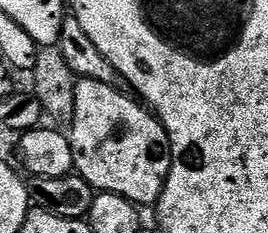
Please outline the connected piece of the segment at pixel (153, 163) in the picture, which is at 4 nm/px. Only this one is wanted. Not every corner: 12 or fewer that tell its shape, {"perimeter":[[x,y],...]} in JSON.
{"perimeter":[[98,80],[76,84],[75,173],[155,207],[172,167],[164,123]]}

